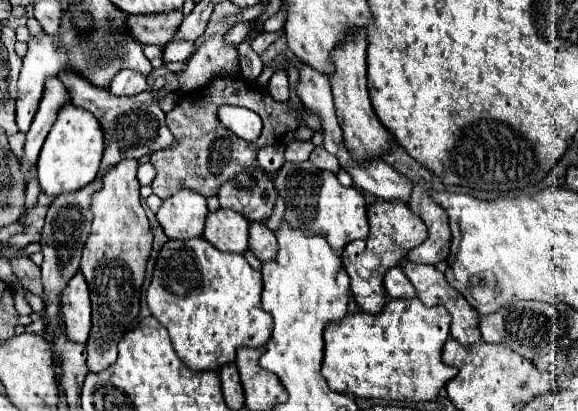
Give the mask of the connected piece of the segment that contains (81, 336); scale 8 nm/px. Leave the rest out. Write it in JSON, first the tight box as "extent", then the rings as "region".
{"extent":[61,272,91,344],"region":[[[77,272],[61,296],[63,304],[63,318],[67,326],[67,338],[79,344],[85,344],[91,330],[91,302],[89,302],[89,288],[83,280],[83,274]]]}

